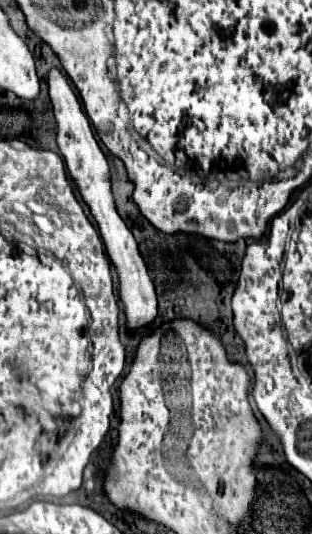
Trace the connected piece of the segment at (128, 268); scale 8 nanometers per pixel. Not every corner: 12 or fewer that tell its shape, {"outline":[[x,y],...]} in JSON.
{"outline":[[50,71],[58,147],[118,271],[128,327],[156,293],[116,211],[108,159],[68,79]]}

